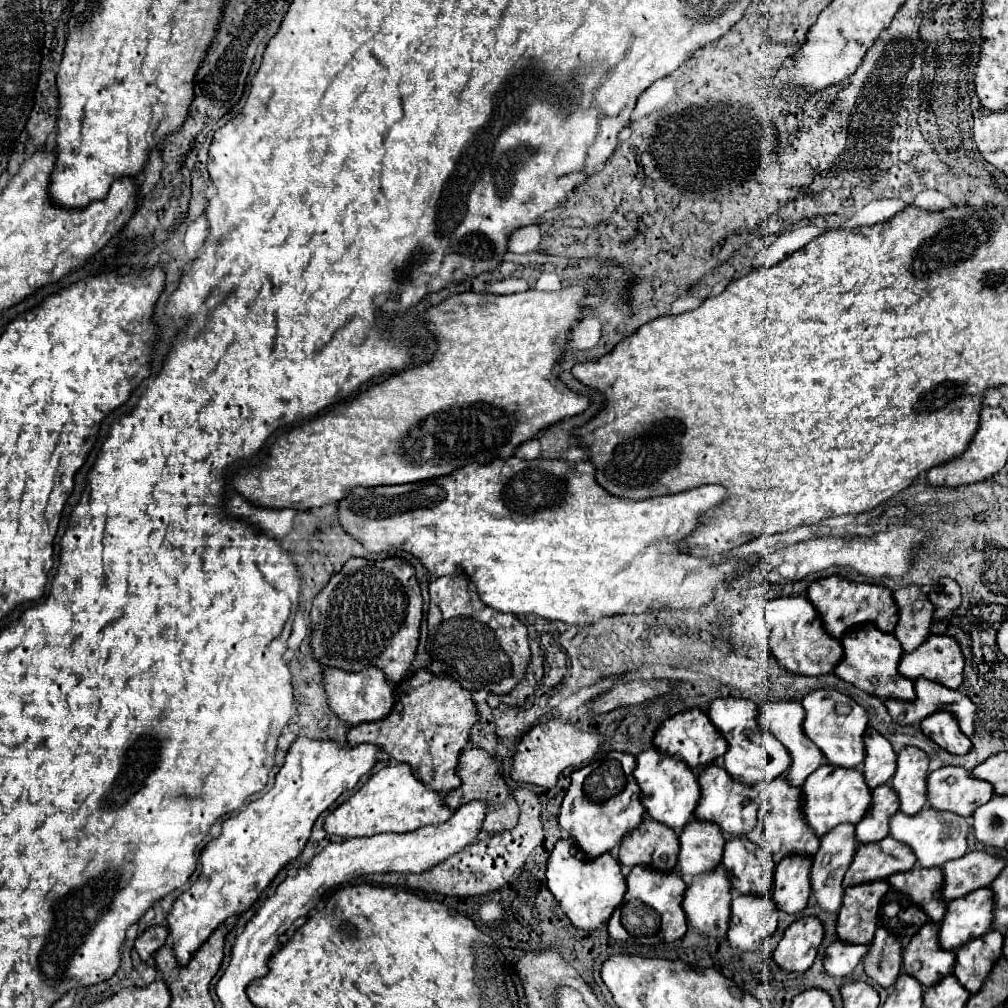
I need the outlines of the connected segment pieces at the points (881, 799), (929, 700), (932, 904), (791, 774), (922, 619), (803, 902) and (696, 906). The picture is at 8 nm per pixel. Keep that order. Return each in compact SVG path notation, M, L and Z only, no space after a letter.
M879 786L873 790L873 802L861 822L855 824L855 840L859 844L879 842L889 834L889 818L899 810L899 798L893 788Z
M919 678L915 682L917 698L913 702L901 700L885 700L885 706L895 724L907 726L925 720L935 712L949 712L957 718L959 728L965 736L973 734L973 720L975 720L975 704L959 690L947 690L931 680Z
M919 868L903 874L891 874L889 886L901 894L907 894L933 922L941 922L947 904L941 896L943 872L941 868Z
M765 702L759 708L759 724L765 730L769 730L791 754L793 762L791 762L791 768L787 772L787 780L795 788L801 788L805 778L825 762L821 750L803 734L803 718L805 718L805 710L799 702Z
M919 586L899 588L893 592L893 598L899 610L899 622L893 634L905 652L913 652L931 634L929 628L933 622L933 606Z
M783 858L775 870L773 900L785 914L797 914L805 910L811 894L809 884L811 858Z
M723 866L693 878L683 898L683 910L689 924L709 938L727 938L731 908L731 884Z

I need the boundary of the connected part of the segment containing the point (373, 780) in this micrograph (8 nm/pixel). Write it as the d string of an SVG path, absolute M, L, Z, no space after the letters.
M399 762L381 768L347 802L333 810L325 818L325 830L343 838L373 836L381 832L413 832L427 824L443 824L453 816L453 812L455 810L445 804L445 794L429 790L423 782L419 782L419 778L413 776L407 764Z

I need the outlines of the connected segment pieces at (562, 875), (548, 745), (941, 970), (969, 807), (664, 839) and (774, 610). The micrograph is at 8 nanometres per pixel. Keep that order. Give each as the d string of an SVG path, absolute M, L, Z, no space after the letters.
M567 836L555 844L547 862L547 888L575 928L593 932L609 920L617 906L621 906L625 896L625 878L621 874L619 862L611 854L603 854L587 862L577 850L579 848L575 842L571 842Z
M551 718L543 724L533 726L533 730L529 730L515 752L513 758L513 770L511 776L517 782L525 782L525 784L537 784L543 788L553 788L557 784L559 774L567 768L567 766L579 766L587 760L591 760L597 752L599 746L605 742L605 736L599 732L587 732L581 730L577 724L573 724L571 720L559 720L559 718Z
M927 922L909 942L903 952L903 968L923 986L939 984L947 974L953 972L955 954L939 948L937 942L939 926Z
M939 768L927 778L927 800L933 808L971 816L977 806L983 806L993 796L993 786L975 780L965 768Z
M645 820L637 830L623 838L619 862L629 868L643 864L659 872L671 872L677 866L677 854L677 834L655 820Z
M791 596L767 602L767 620L769 620L769 646L779 666L787 672L801 676L821 676L835 670L843 658L843 648L839 640L831 638L813 604L805 596Z

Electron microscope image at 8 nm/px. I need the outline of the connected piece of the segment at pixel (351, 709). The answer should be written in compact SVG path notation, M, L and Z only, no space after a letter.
M327 666L325 670L325 688L327 688L327 700L331 710L351 726L361 722L373 722L387 716L395 704L395 684L387 682L387 676L377 668L369 666L361 672L345 672L337 670L333 666Z

